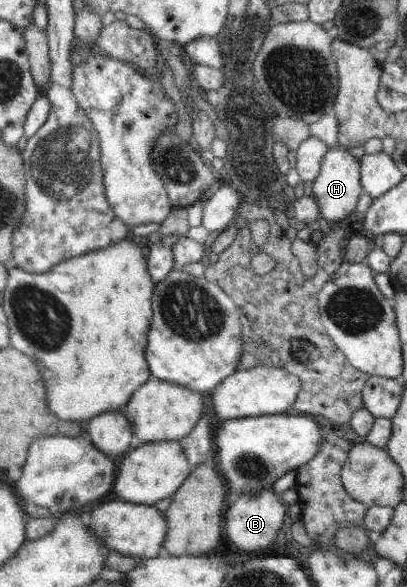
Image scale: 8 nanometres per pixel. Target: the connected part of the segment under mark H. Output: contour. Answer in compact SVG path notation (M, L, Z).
M340 144L330 148L324 155L318 176L313 180L312 192L318 203L320 216L324 220L328 220L328 222L344 220L355 210L359 196L363 193L359 159Z

